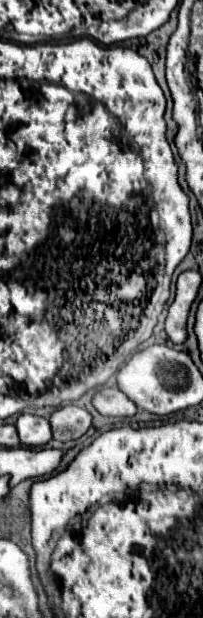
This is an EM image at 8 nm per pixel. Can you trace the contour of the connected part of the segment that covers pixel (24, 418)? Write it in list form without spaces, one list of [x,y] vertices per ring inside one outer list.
[[[20,414],[18,422],[18,436],[22,446],[44,446],[52,440],[52,430],[50,430],[50,422],[46,422],[46,418],[34,416],[34,414]]]

